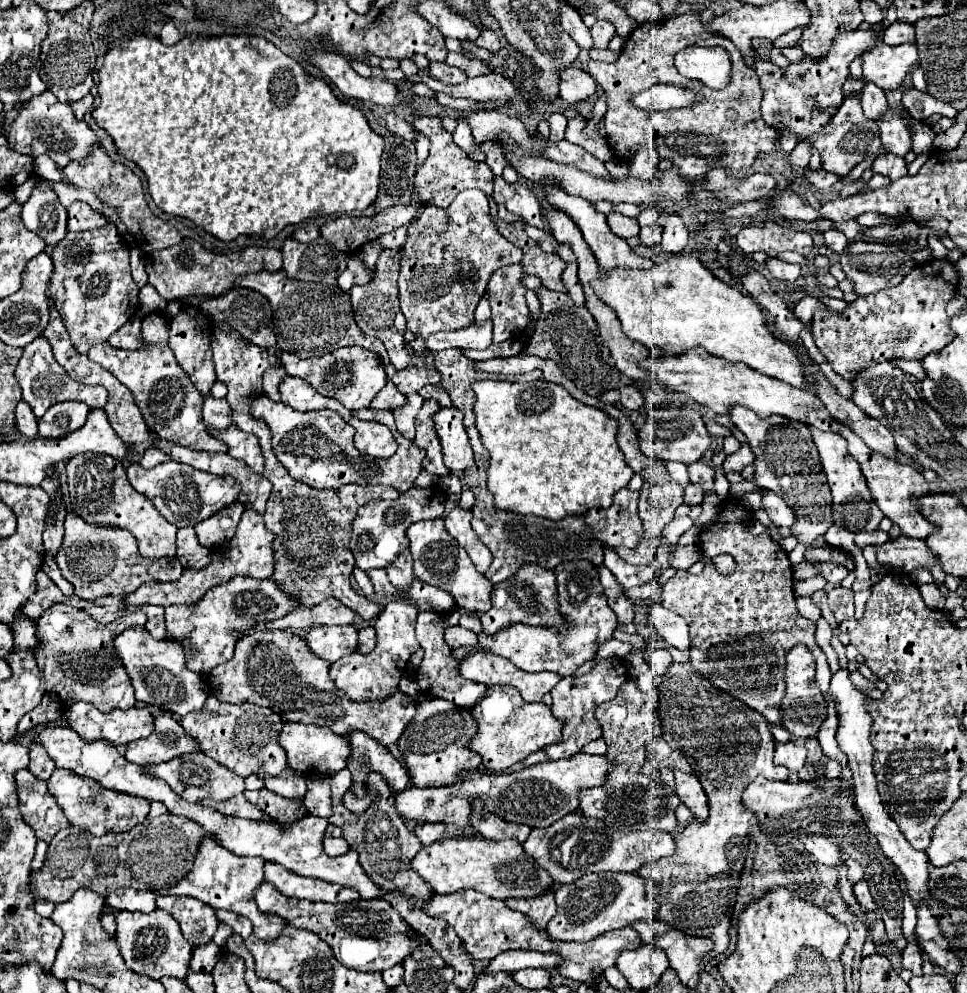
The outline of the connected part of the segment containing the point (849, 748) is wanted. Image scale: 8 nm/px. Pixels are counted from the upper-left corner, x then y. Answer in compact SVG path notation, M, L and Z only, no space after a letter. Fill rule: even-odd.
M839 669L833 679L831 679L831 693L835 697L835 707L837 707L837 715L839 715L839 727L837 727L837 743L841 747L841 751L847 755L849 759L849 769L853 775L853 785L855 785L855 803L857 809L863 815L863 821L867 825L867 829L871 831L871 835L877 837L879 847L883 849L885 857L889 857L903 873L903 877L907 879L907 889L909 895L913 899L913 903L919 901L927 901L931 907L931 913L937 917L941 915L941 911L937 911L939 907L943 907L941 901L935 901L929 897L929 887L927 887L927 867L929 867L929 857L925 855L925 851L915 851L909 841L905 839L905 835L901 835L897 823L889 817L889 813L885 811L883 803L881 803L881 795L877 791L877 779L871 767L871 759L873 759L873 745L871 745L871 725L873 719L869 717L867 705L873 701L873 697L861 693L849 679L849 671Z

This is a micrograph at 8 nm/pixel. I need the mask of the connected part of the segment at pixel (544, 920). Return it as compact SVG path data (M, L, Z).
M545 891L545 895L537 895L537 899L507 899L505 903L507 907L525 913L537 927L545 927L557 911L553 891Z

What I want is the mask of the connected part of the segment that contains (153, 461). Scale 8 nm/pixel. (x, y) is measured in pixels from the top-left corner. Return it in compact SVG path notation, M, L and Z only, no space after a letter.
M149 447L149 451L145 451L143 459L141 459L141 465L145 469L151 469L163 461L169 461L169 455L165 455L163 451L159 451L159 447Z

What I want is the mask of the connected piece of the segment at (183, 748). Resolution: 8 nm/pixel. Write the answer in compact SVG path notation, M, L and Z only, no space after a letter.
M157 715L153 721L153 733L149 739L139 739L137 743L129 743L125 751L125 759L137 765L145 763L165 763L169 759L199 753L201 747L185 735L181 723L169 715Z

